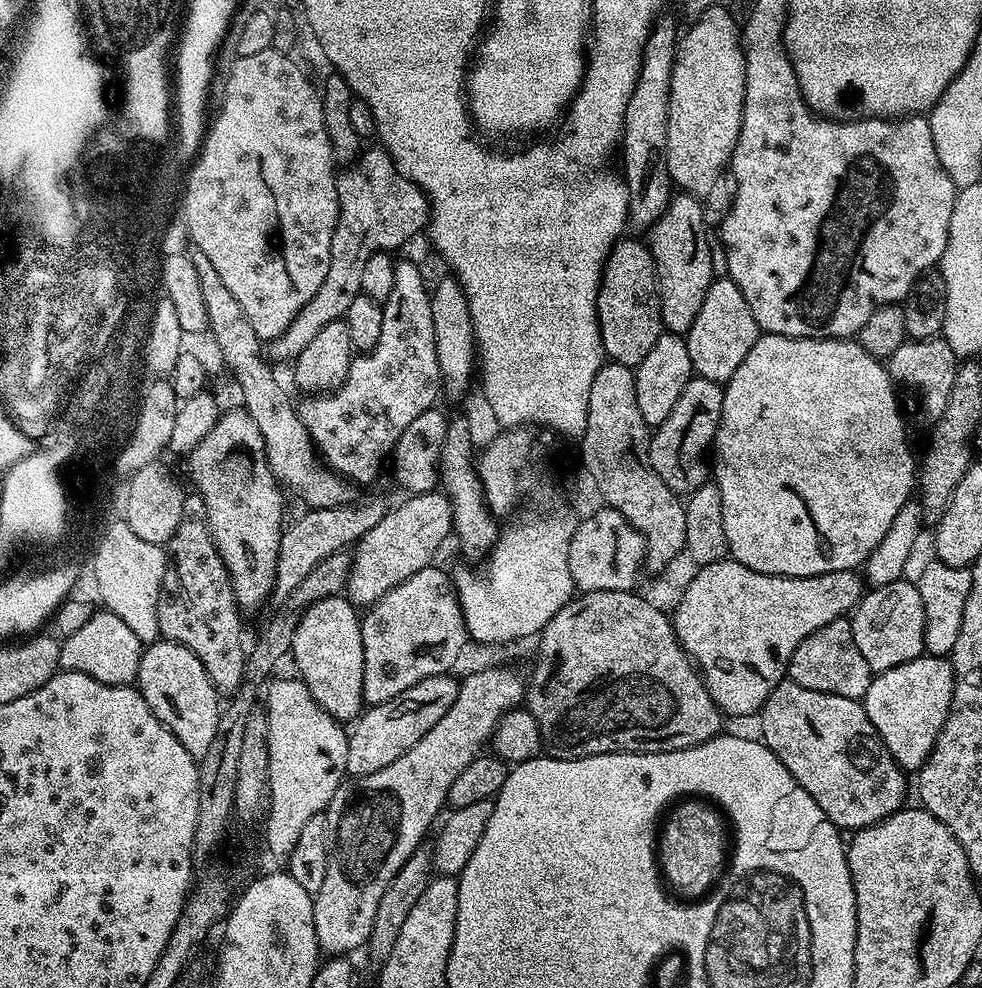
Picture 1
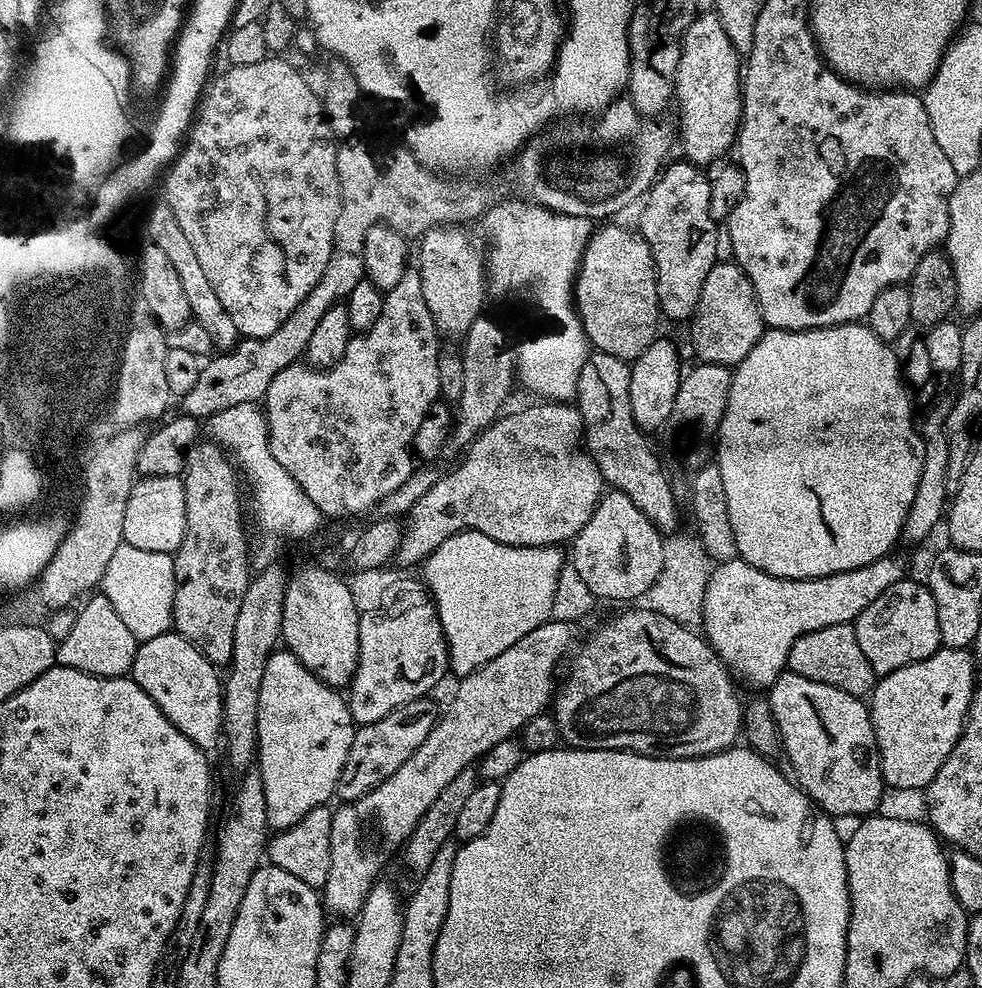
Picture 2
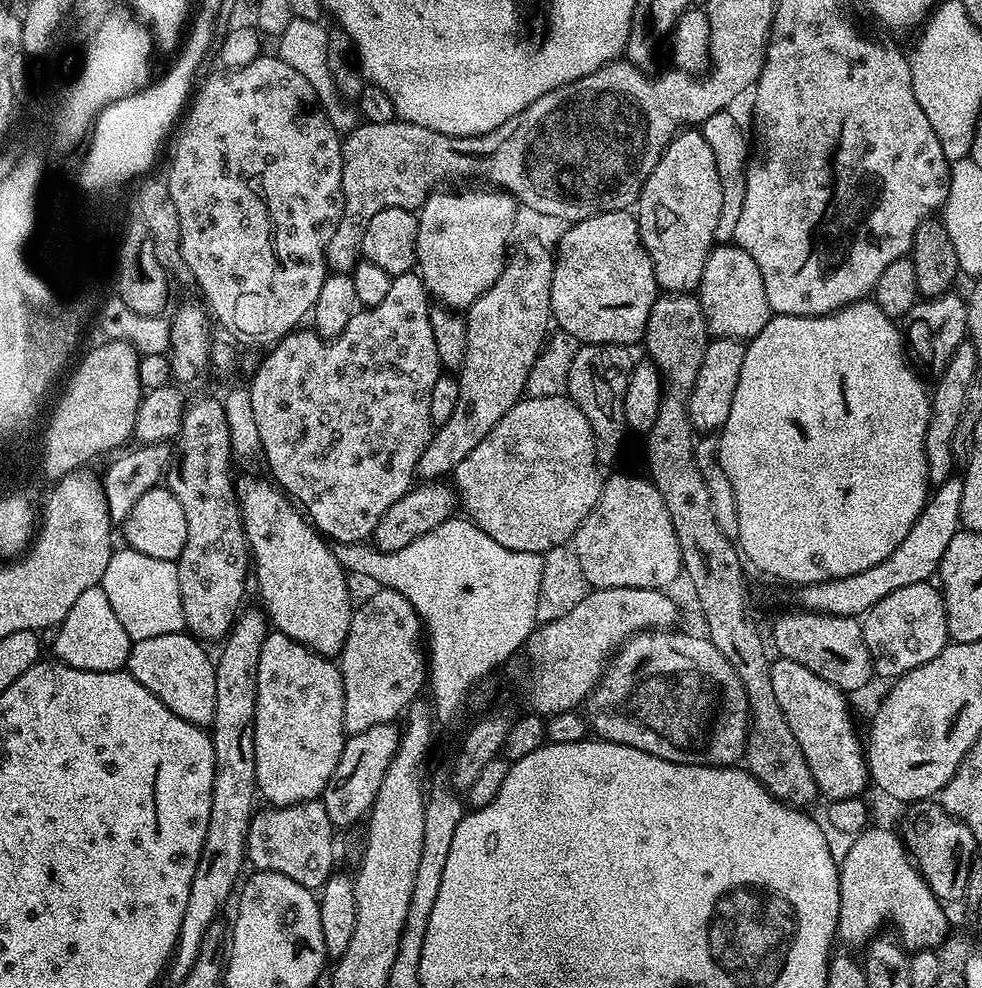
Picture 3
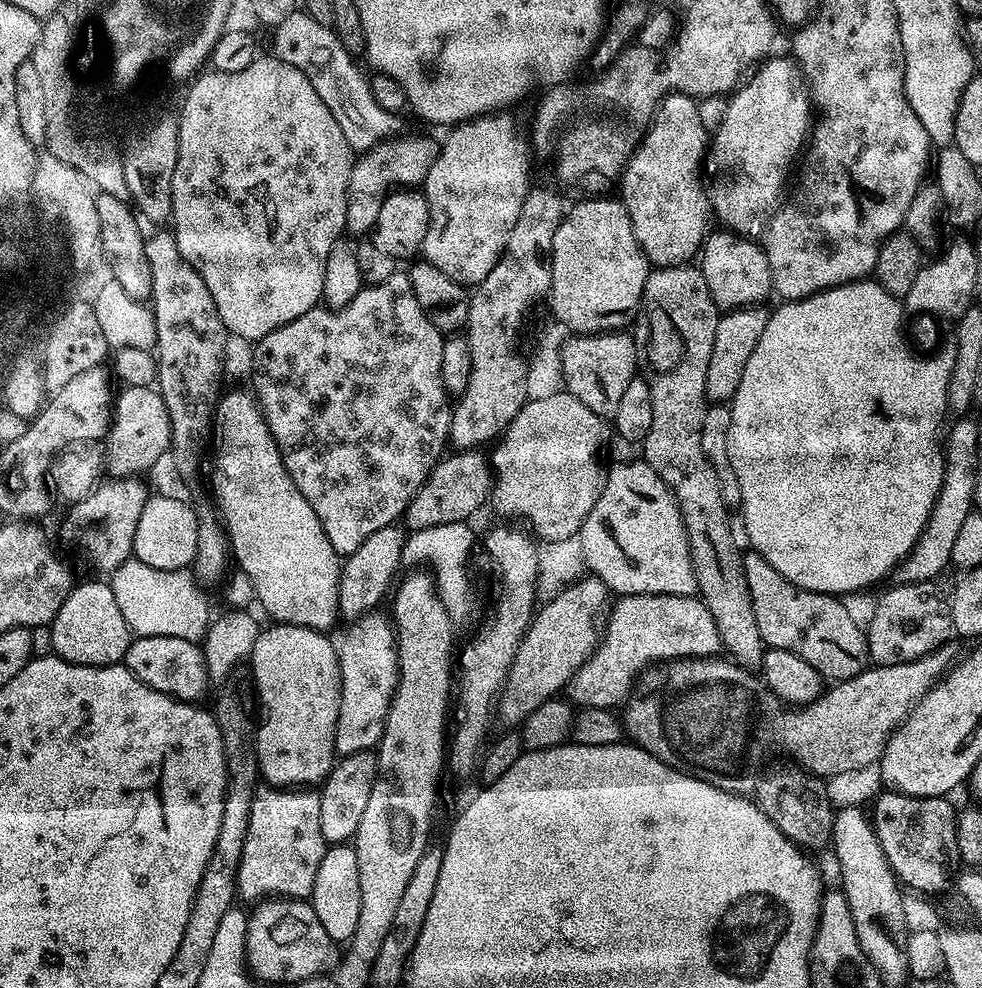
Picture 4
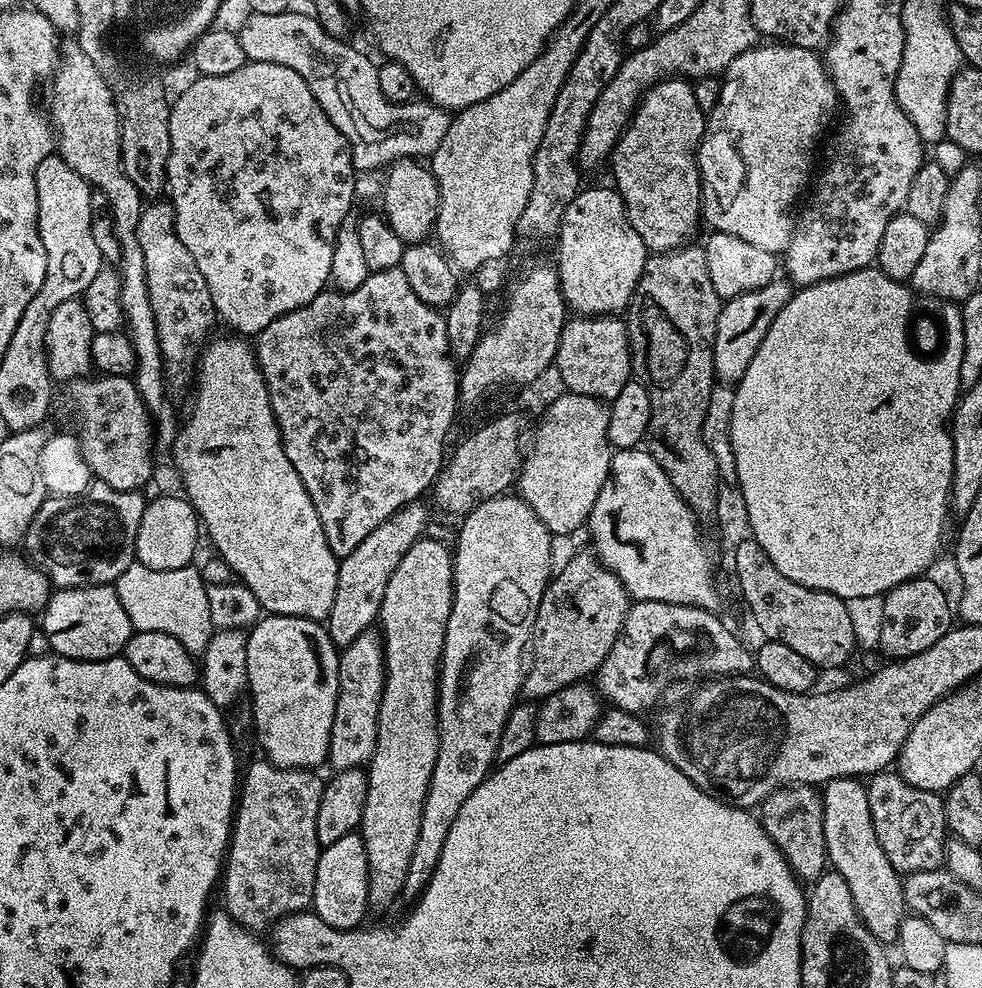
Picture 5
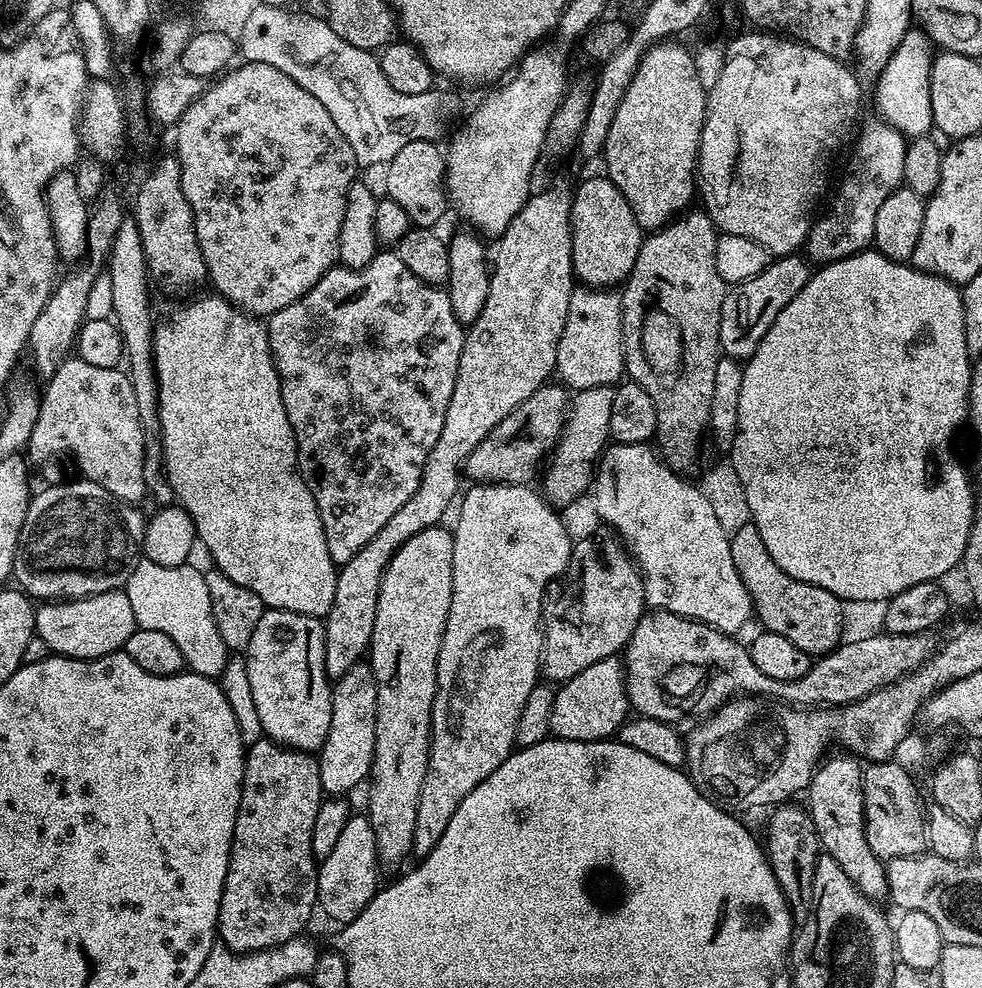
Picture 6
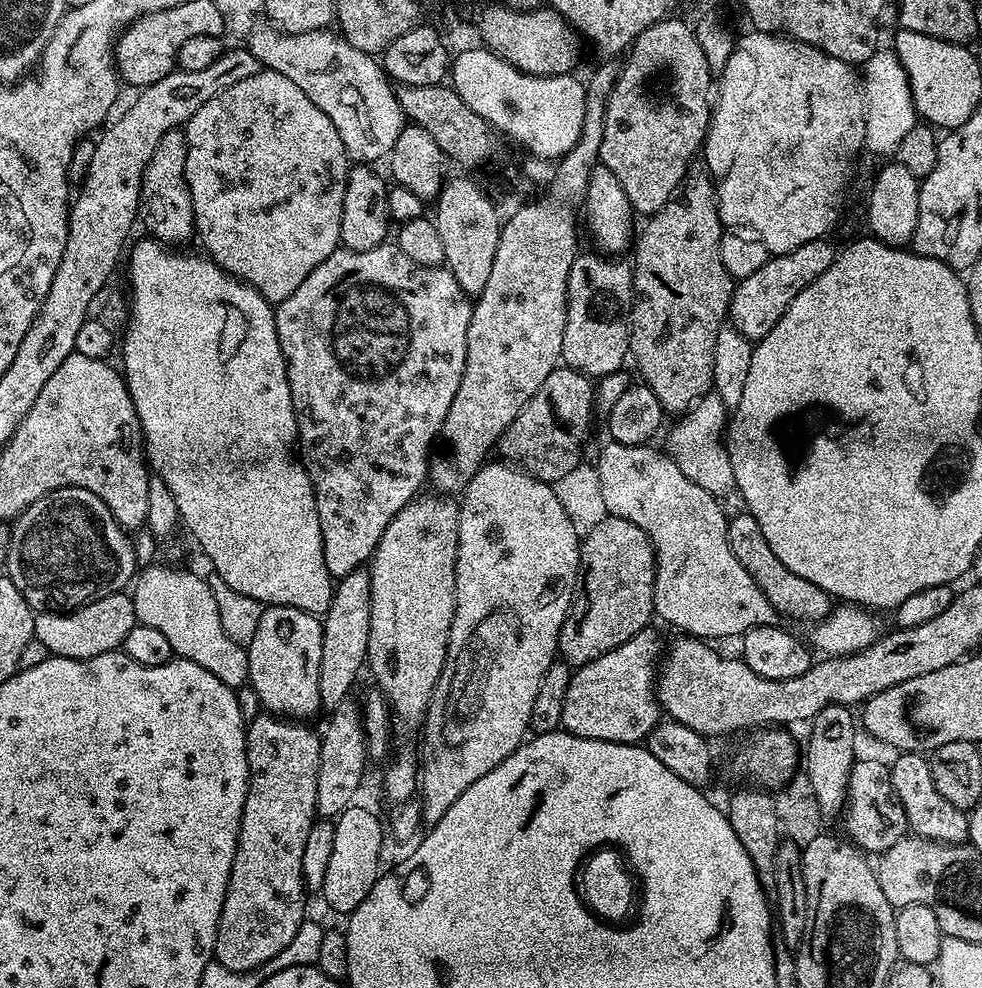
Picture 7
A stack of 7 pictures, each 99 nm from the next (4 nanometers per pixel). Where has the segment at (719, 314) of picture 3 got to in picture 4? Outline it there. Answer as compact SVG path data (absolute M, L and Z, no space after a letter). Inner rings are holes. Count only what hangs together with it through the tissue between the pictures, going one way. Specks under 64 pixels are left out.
M731 230L709 231L704 238L704 247L698 253L698 267L706 278L706 286L710 286L710 294L717 308L735 310L750 308L765 303L764 299L773 295L770 262L766 258L763 247L755 244L755 239L741 236Z

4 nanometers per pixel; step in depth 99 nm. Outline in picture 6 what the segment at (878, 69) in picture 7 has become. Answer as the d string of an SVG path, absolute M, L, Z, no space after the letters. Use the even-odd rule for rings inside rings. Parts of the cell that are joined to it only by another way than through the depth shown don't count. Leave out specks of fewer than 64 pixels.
M907 31L894 54L884 63L884 69L875 81L876 108L884 115L881 116L883 123L890 128L897 128L905 138L929 135L934 128L930 110L930 70L933 52L934 45L925 32Z

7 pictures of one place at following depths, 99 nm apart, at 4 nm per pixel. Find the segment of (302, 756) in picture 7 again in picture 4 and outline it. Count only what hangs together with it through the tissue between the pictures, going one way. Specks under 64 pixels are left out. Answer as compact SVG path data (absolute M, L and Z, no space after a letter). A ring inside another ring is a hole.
M260 786L250 806L250 826L246 826L246 846L242 846L242 862L236 875L239 899L259 901L261 898L308 900L314 890L314 878L322 863L326 842L322 838L322 806L316 790L289 790Z

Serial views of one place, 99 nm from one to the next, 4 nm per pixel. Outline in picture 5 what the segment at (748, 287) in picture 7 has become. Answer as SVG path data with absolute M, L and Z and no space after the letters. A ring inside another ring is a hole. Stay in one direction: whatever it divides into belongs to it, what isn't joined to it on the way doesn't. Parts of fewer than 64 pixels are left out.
M777 278L766 282L764 286L758 286L756 290L738 294L734 299L721 303L712 347L717 381L733 386L739 384L742 374L746 374L746 366L750 366L750 358L758 354L758 346L762 346L762 338L766 338L766 330L770 330L774 318L778 318L782 306L786 306L793 291L793 285L787 279Z

